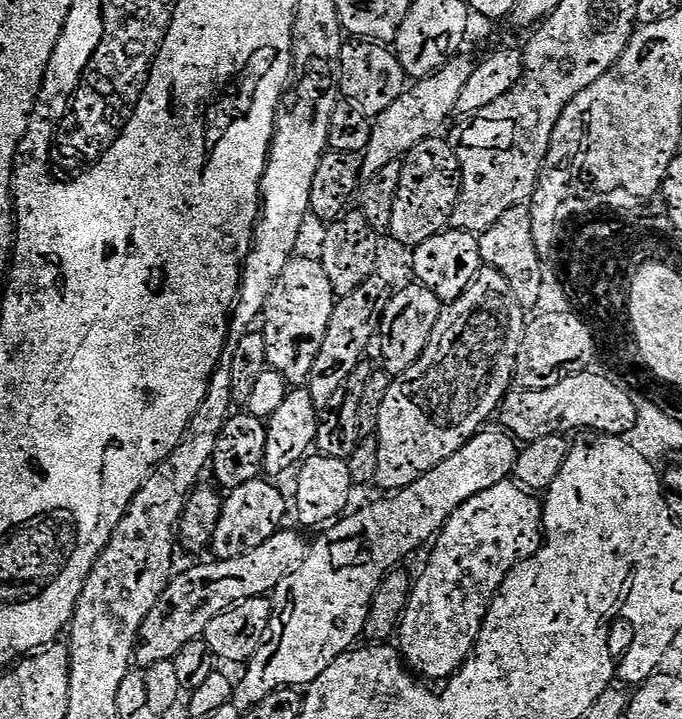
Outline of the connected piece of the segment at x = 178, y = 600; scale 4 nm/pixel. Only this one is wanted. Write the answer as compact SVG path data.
M281 530L262 542L262 546L233 560L213 559L212 564L196 564L189 572L174 575L140 627L140 639L134 649L135 663L149 666L163 660L175 660L184 644L203 637L206 626L215 616L244 600L268 596L280 579L302 563L305 555L306 540L304 544L298 533Z

